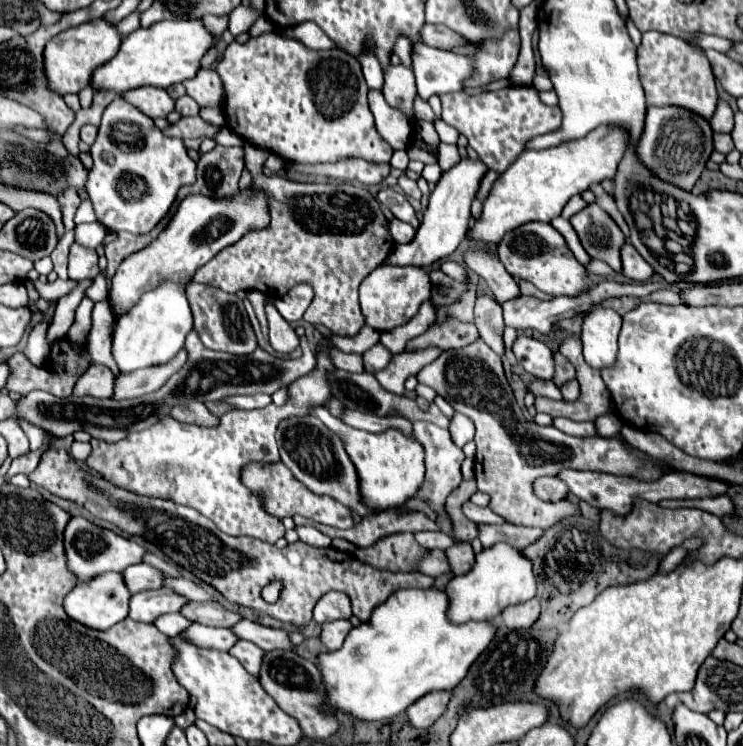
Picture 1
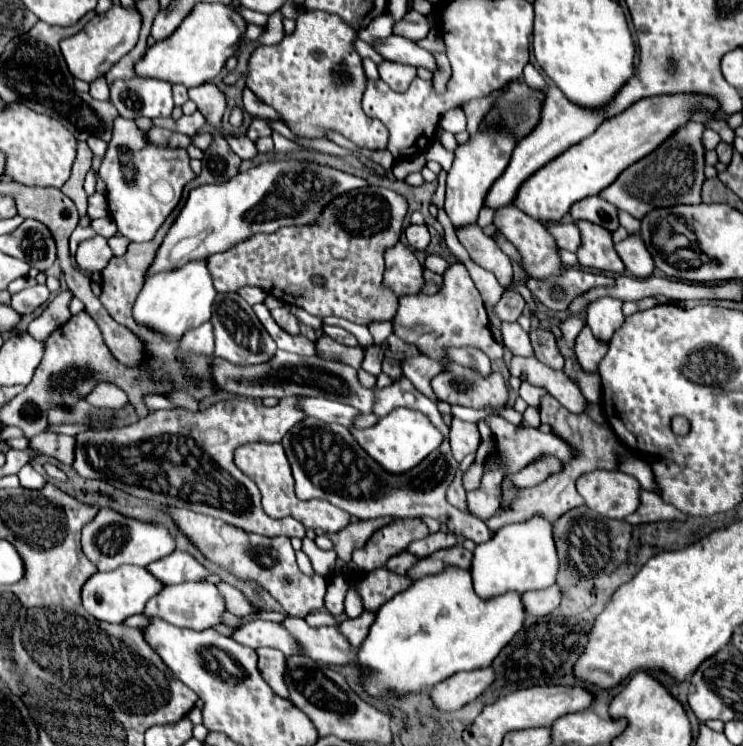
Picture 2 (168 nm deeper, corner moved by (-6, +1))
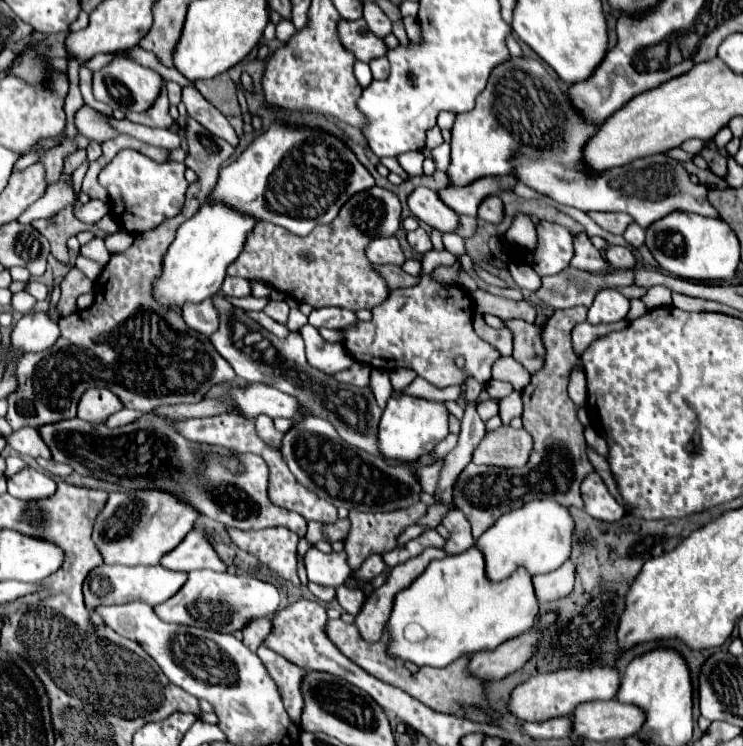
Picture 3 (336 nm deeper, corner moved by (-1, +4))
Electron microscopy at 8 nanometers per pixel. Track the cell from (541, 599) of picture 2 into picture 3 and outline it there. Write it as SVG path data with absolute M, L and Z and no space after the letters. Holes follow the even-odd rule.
M566 561L556 571L534 575L534 589L536 589L538 601L548 603L568 595L574 589L574 575L576 575L576 567L570 561Z

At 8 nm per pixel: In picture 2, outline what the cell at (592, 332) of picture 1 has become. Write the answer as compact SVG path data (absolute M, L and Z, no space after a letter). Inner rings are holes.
M599 298L587 308L587 326L599 338L599 342L611 342L615 330L623 326L625 316L621 312L621 300L617 298Z

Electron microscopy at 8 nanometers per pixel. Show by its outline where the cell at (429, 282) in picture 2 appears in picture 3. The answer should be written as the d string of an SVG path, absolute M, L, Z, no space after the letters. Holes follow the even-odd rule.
M372 265L374 271L378 271L382 275L382 279L386 279L390 289L398 289L398 287L414 287L418 285L418 277L412 277L408 273L404 273L400 267L396 265Z

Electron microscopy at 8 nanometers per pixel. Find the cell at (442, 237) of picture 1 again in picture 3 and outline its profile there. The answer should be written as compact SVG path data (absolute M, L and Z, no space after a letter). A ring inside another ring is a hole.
M510 57L492 71L486 89L476 99L476 107L470 113L456 115L452 163L448 167L450 181L452 185L466 185L488 175L510 175L522 167L526 169L526 185L556 203L584 213L628 213L644 229L670 211L690 211L720 219L718 211L708 203L708 187L690 183L682 165L662 153L602 173L588 171L582 163L582 149L598 127L598 123L582 119L570 97L538 59Z

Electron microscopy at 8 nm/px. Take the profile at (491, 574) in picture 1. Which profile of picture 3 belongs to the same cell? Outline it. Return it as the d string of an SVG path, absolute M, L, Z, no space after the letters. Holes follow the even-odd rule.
M552 499L530 501L518 511L510 511L486 531L476 545L482 549L486 559L486 575L488 579L506 579L520 565L530 571L530 575L550 573L558 569L564 561L568 561L572 551L572 535L574 535L574 519L568 507L554 503Z

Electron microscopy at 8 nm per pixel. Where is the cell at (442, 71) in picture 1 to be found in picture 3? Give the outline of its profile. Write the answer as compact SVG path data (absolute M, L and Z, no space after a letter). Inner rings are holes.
M340 19L338 37L340 37L340 43L344 43L344 47L348 51L352 51L352 55L358 61L364 61L364 63L368 63L380 55L386 55L386 51L388 51L384 41L366 29L364 19L358 19L358 21Z

